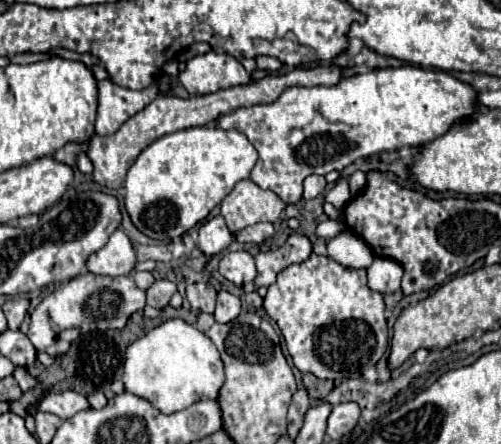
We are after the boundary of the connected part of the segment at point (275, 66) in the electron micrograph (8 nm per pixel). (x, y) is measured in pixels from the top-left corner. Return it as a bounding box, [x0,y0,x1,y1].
[255,57,281,71]

